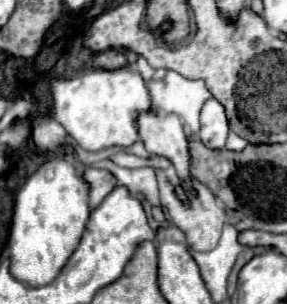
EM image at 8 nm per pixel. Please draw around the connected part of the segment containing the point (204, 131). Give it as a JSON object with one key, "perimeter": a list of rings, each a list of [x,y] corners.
{"perimeter":[[[207,99],[201,109],[201,131],[199,139],[209,149],[223,149],[229,133],[229,123],[225,117],[225,109],[217,99]]]}

